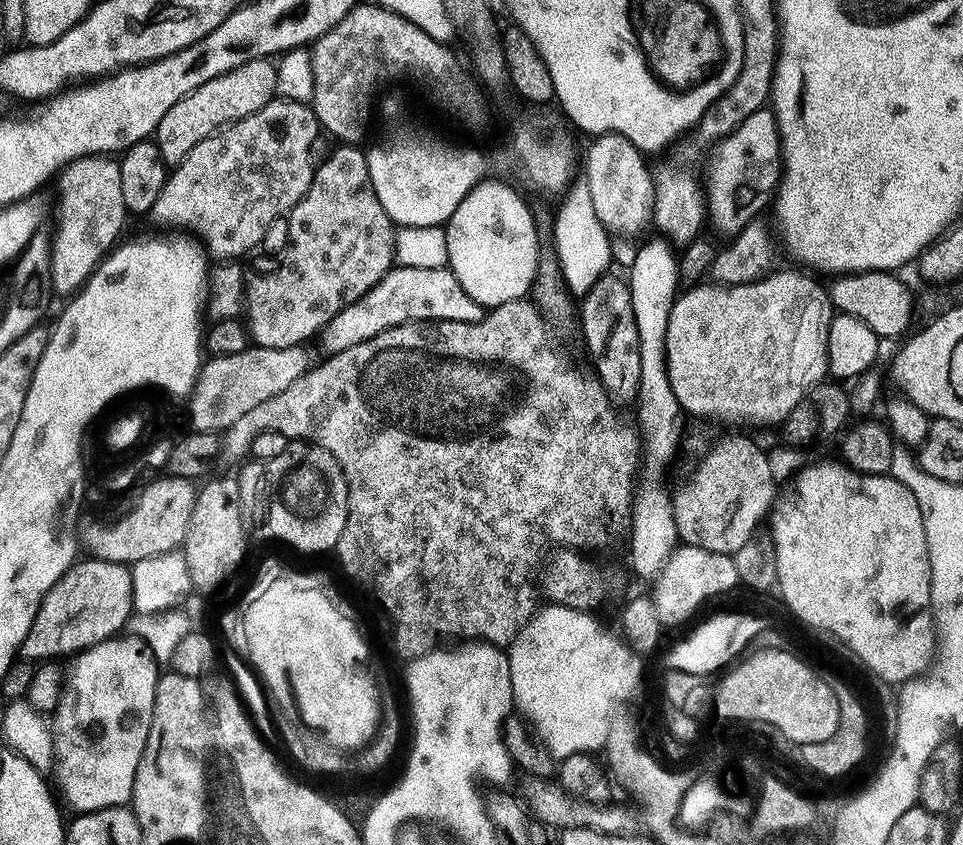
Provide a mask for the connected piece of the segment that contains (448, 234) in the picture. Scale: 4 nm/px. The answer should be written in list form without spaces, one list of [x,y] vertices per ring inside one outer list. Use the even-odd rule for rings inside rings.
[[[485,178],[474,185],[458,202],[452,217],[444,228],[447,267],[452,269],[454,278],[474,298],[474,302],[483,304],[491,310],[502,302],[525,299],[532,291],[532,283],[536,277],[536,263],[540,258],[541,249],[536,246],[536,224],[532,221],[532,212],[524,205],[524,200],[508,184],[499,184],[493,178]]]

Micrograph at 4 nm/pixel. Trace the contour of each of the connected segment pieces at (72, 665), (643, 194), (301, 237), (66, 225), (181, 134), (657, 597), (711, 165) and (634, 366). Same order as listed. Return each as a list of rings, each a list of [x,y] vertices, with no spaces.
[[[120,634],[111,640],[103,640],[94,646],[82,649],[75,656],[71,657],[67,664],[66,671],[64,672],[64,689],[54,713],[56,721],[53,719],[50,724],[53,731],[52,751],[54,753],[56,780],[60,783],[60,788],[64,791],[64,796],[68,799],[69,806],[76,808],[75,811],[77,813],[125,807],[132,799],[134,774],[138,770],[138,762],[142,758],[142,750],[146,750],[146,738],[150,734],[150,722],[154,714],[154,698],[156,697],[156,682],[158,679],[158,671],[156,672],[156,669],[158,669],[158,663],[143,640],[129,634]]]
[[[599,133],[591,140],[585,156],[582,156],[582,176],[587,180],[595,216],[605,231],[613,235],[634,234],[649,223],[655,196],[651,171],[644,164],[645,157],[621,135]]]
[[[340,144],[321,164],[319,161],[315,165],[310,188],[286,217],[288,233],[284,236],[285,248],[280,252],[280,265],[265,276],[256,276],[253,280],[251,277],[247,281],[242,319],[255,347],[289,348],[308,342],[311,336],[319,337],[334,314],[358,302],[362,294],[392,271],[397,231],[386,210],[382,210],[378,194],[374,194],[368,162],[360,150],[351,144]]]
[[[97,154],[73,160],[59,173],[59,180],[56,230],[50,236],[47,271],[53,290],[70,296],[85,283],[93,269],[117,243],[126,213],[122,202],[120,165],[111,155]]]
[[[271,59],[251,60],[210,82],[202,82],[198,90],[190,90],[186,98],[174,102],[158,122],[154,139],[165,165],[180,164],[198,142],[210,138],[228,124],[238,122],[266,106],[276,93],[276,66]]]
[[[681,543],[670,554],[666,566],[651,585],[650,597],[661,624],[669,626],[690,619],[711,596],[720,596],[739,584],[738,570],[731,555],[712,553],[697,545]]]
[[[767,107],[759,108],[728,136],[723,136],[707,153],[708,165],[702,176],[702,195],[706,201],[706,220],[724,238],[731,238],[749,221],[769,207],[780,180],[780,136],[776,120]]]
[[[612,274],[598,277],[578,304],[580,332],[592,359],[591,371],[613,405],[631,405],[639,390],[639,340],[627,283]]]

